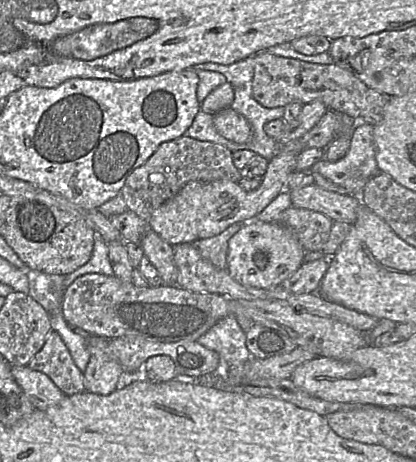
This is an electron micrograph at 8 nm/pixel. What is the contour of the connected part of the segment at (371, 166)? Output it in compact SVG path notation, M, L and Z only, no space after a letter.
M358 122L346 155L337 161L322 158L312 165L310 172L319 173L345 188L349 195L359 195L366 183L379 173L373 129L374 124L370 122Z

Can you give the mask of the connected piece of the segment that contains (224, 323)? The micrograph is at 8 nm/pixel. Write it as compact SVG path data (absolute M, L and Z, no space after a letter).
M234 316L218 321L198 339L198 343L216 351L223 365L239 364L251 357L246 346L246 334Z

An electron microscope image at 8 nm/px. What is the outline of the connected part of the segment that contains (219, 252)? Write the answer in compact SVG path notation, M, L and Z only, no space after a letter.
M245 219L243 221L236 222L220 234L207 239L196 240L192 242L192 245L213 265L221 269L226 269L229 240L243 226L253 222L254 220L255 219Z

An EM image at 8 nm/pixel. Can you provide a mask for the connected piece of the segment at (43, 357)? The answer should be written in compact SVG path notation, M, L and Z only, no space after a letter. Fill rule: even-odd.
M54 330L48 334L43 347L27 367L47 375L64 395L85 391L82 371L75 365L60 335Z

